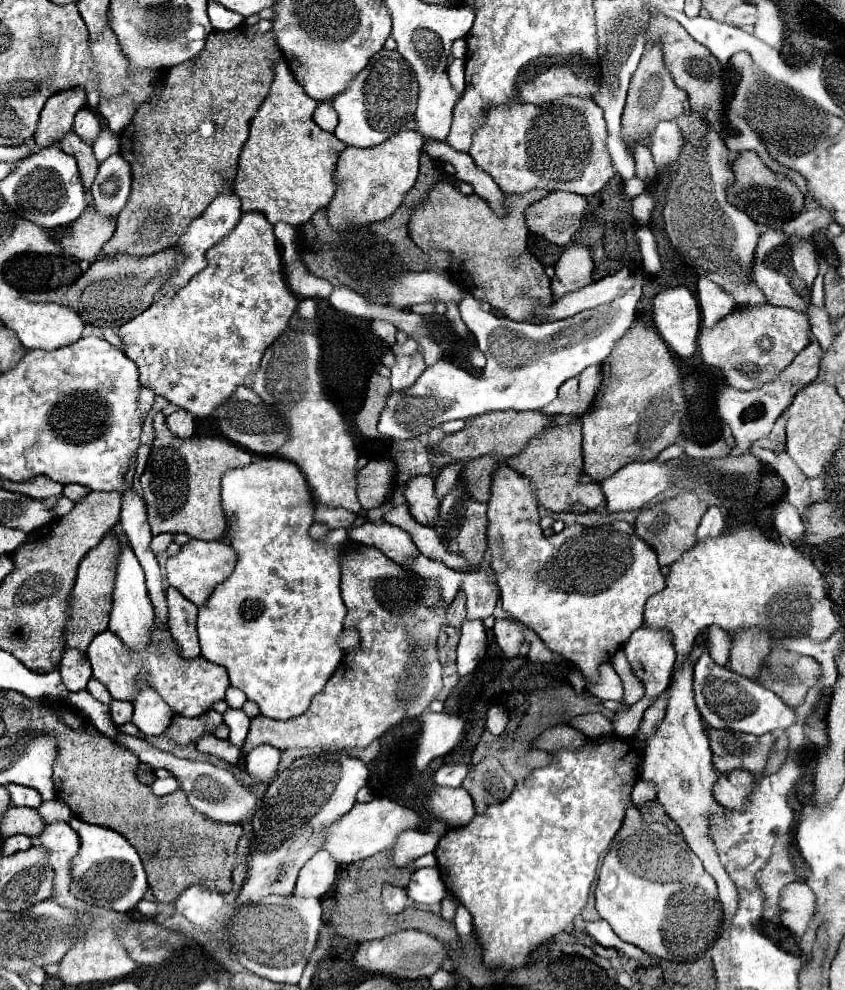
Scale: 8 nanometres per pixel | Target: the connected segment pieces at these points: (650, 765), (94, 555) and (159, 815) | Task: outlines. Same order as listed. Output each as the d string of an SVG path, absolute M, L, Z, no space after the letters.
M685 658L683 668L675 672L675 682L671 684L671 690L669 690L667 714L663 722L659 724L657 732L647 740L647 746L643 750L641 778L655 782L657 800L663 804L667 816L681 828L685 842L699 856L705 870L715 878L717 888L719 888L719 900L723 904L725 918L729 920L737 910L737 890L729 874L721 866L713 840L709 838L709 816L711 814L723 816L725 808L719 806L711 794L711 788L717 776L711 764L711 748L705 736L705 722L693 700L691 682L693 682L693 666Z
M111 530L107 536L91 550L79 564L77 572L77 584L73 588L71 598L71 612L69 622L65 626L65 638L69 648L79 648L81 652L87 650L89 642L95 634L107 630L109 612L111 612L111 600L113 600L113 588L115 588L115 572L117 572L117 558L119 558L119 538Z
M1 692L1 696L7 700L1 706L7 734L19 736L27 730L35 730L35 732L43 730L47 734L57 736L59 750L57 750L57 760L53 766L53 782L57 788L57 796L69 804L69 808L73 810L73 814L79 820L89 822L89 824L99 824L103 828L111 828L111 830L119 832L121 836L127 836L127 842L139 852L139 856L143 860L149 888L157 900L173 902L191 884L201 884L201 886L215 890L215 892L231 890L233 854L235 854L237 838L241 836L239 824L219 824L215 820L209 820L207 816L203 816L201 812L191 808L183 790L175 790L167 796L151 794L149 786L141 784L135 776L139 758L133 752L115 746L107 736L99 734L97 730L89 730L89 732L73 730L57 718L55 710L69 708L67 704L63 704L59 700L47 700L47 698L27 700L25 696L21 696L17 692Z

